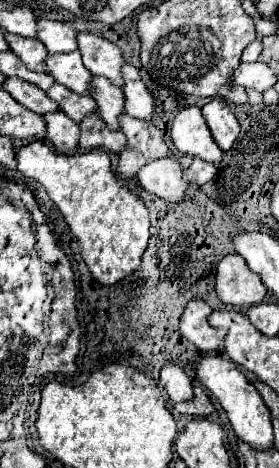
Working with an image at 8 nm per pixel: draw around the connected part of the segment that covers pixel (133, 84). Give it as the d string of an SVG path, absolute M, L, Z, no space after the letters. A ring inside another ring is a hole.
M126 63L122 67L122 75L124 75L124 95L126 95L126 113L130 117L136 117L136 119L144 119L144 121L150 121L152 115L154 115L154 97L152 93L146 89L146 85L142 83L140 75L138 75L138 69L132 67L130 63Z

